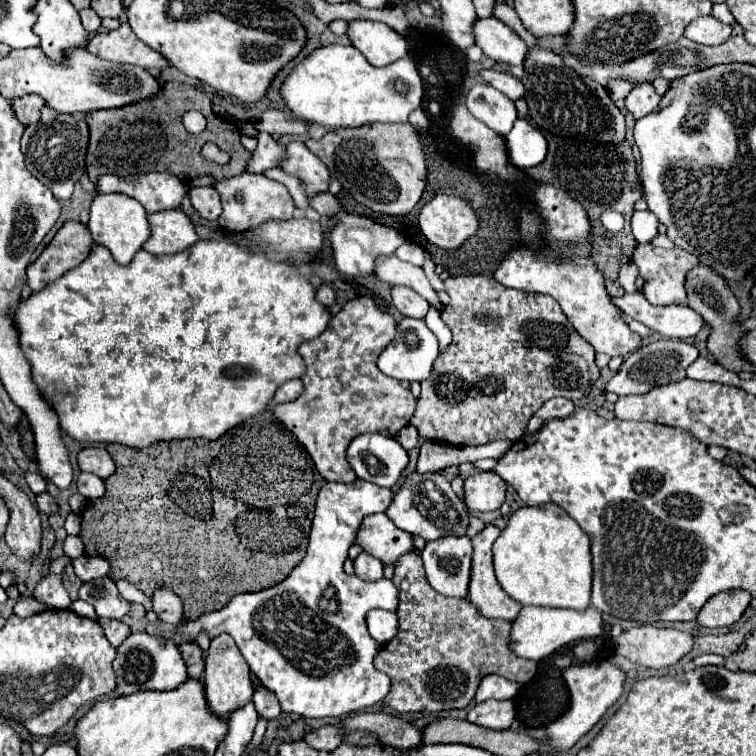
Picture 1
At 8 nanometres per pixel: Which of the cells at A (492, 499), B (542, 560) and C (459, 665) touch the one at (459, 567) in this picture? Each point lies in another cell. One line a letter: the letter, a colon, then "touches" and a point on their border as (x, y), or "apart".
A: apart
B: apart
C: touches (433, 587)

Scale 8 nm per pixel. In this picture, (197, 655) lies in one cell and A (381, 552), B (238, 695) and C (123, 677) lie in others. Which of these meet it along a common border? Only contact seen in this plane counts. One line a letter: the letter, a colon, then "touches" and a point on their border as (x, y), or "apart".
A: apart
B: touches (203, 666)
C: touches (183, 660)

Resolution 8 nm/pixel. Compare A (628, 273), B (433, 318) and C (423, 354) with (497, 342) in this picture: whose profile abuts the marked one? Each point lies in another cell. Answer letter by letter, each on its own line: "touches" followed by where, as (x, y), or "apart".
A: apart
B: touches (448, 330)
C: touches (431, 369)

